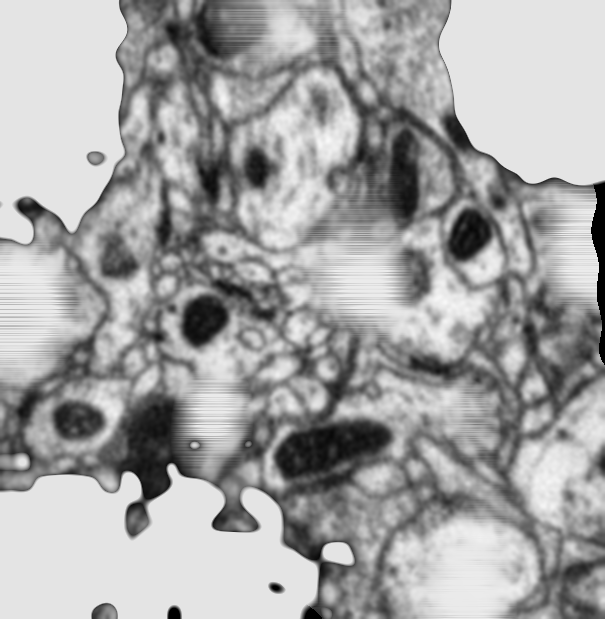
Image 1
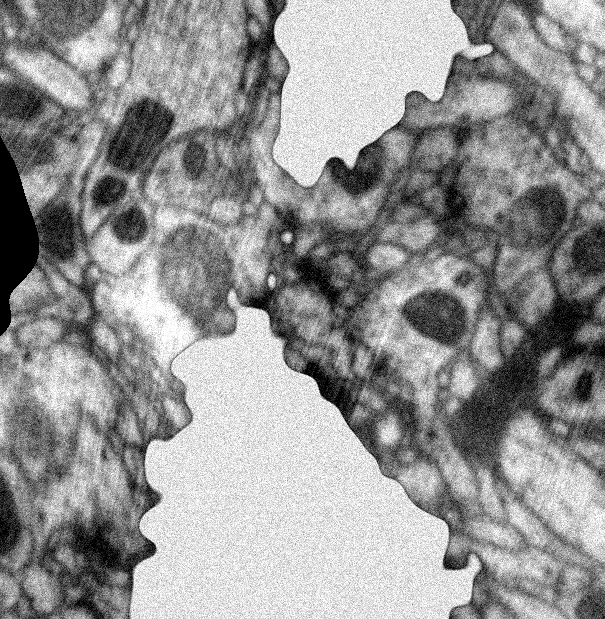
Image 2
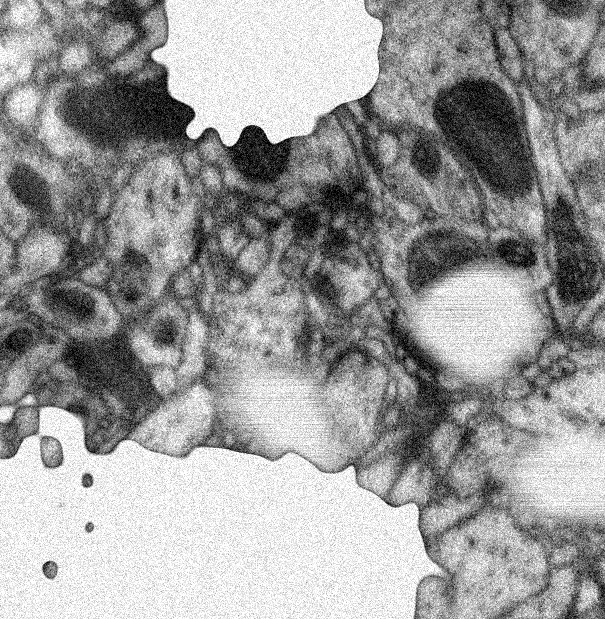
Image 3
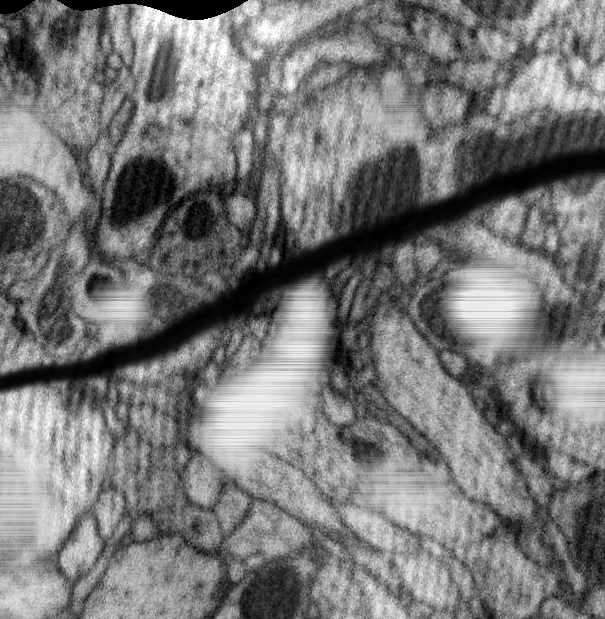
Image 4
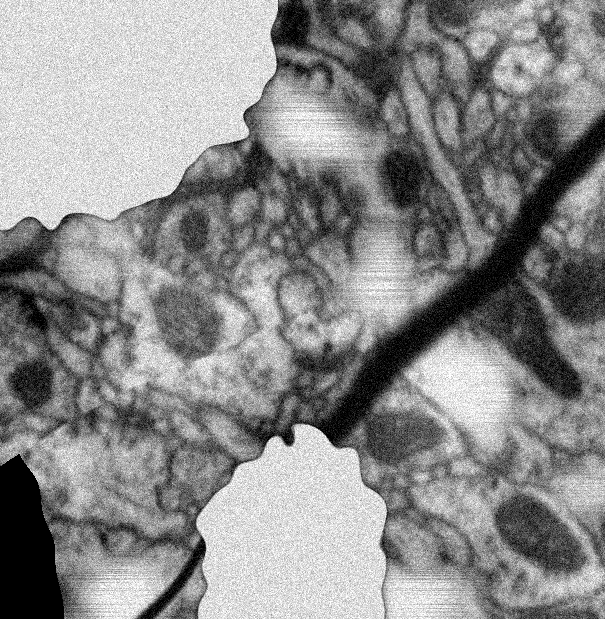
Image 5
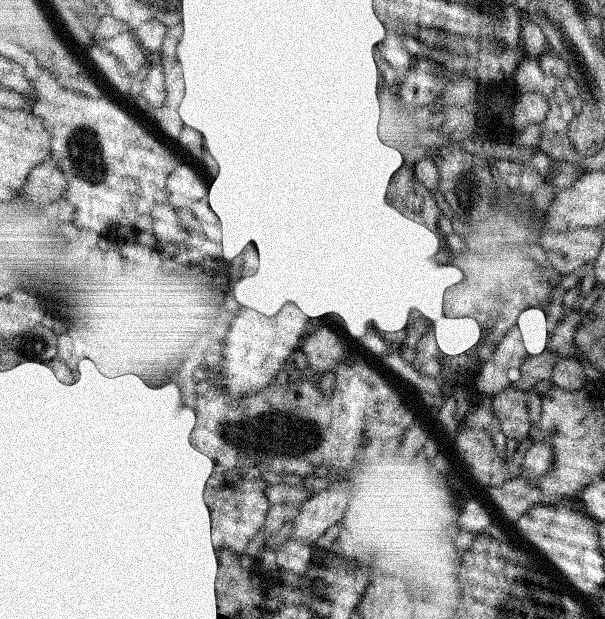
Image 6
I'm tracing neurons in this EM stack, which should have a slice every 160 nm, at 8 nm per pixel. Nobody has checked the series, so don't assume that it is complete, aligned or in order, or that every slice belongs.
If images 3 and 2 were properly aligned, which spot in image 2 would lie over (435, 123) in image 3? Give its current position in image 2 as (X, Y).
(180, 126)

